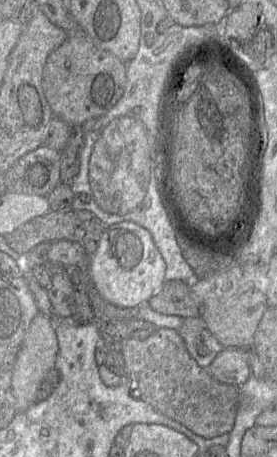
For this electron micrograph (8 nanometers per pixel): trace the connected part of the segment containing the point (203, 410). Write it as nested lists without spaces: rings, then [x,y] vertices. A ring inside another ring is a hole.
[[[157,328],[144,340],[128,337],[123,340],[121,353],[129,391],[134,398],[143,400],[204,438],[232,430],[238,411],[240,386],[220,383],[207,369],[199,366],[177,330]]]

